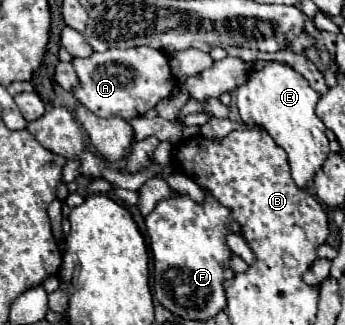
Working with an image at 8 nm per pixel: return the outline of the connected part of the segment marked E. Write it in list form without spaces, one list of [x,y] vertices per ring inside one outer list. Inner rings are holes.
[[[253,60],[247,80],[237,86],[235,102],[245,124],[261,124],[269,136],[287,152],[291,164],[291,176],[299,188],[305,188],[315,172],[325,162],[329,150],[329,140],[325,136],[325,124],[315,114],[319,94],[309,86],[309,82],[291,66],[281,62]]]

